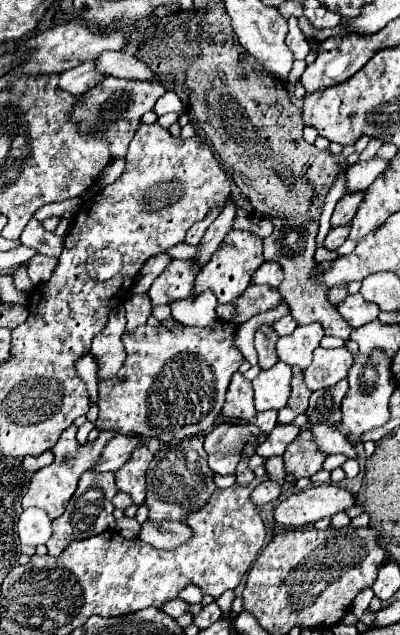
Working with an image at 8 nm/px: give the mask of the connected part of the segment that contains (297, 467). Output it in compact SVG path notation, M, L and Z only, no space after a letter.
M303 428L295 442L287 446L287 452L283 456L285 472L293 474L293 482L299 478L311 478L315 472L323 468L325 454L321 454L313 442L313 434L309 428Z

